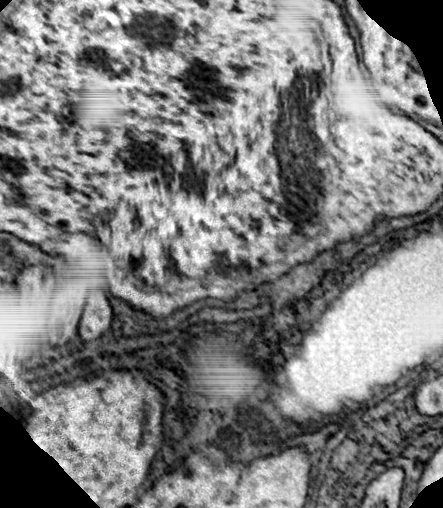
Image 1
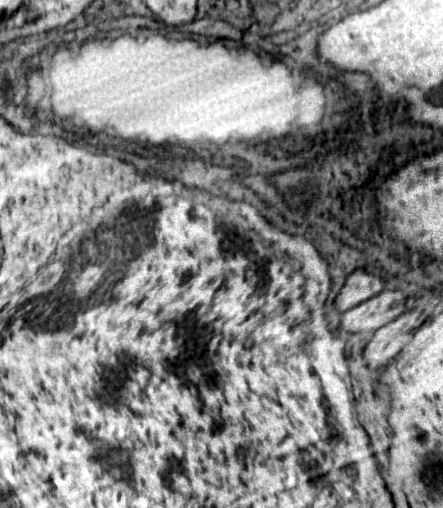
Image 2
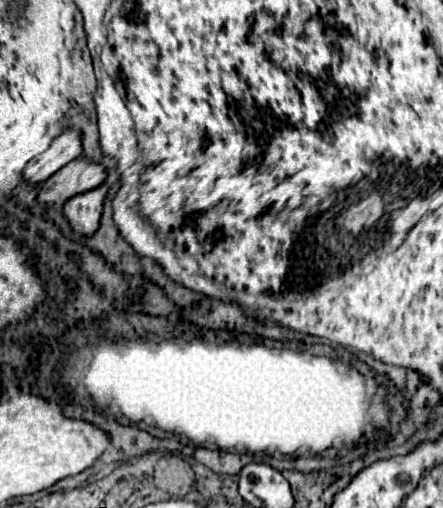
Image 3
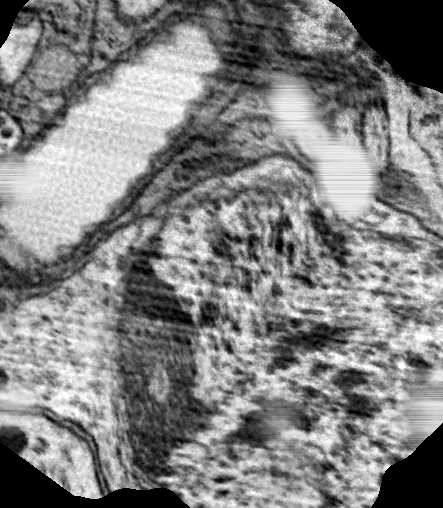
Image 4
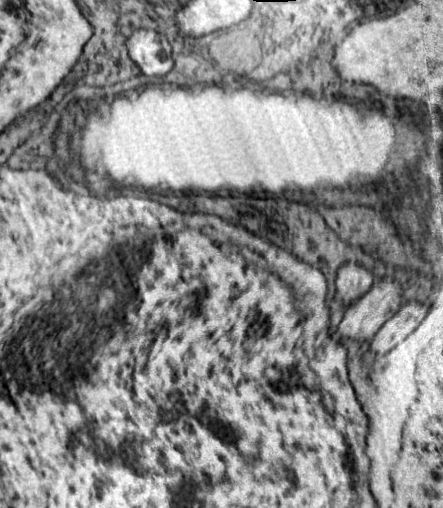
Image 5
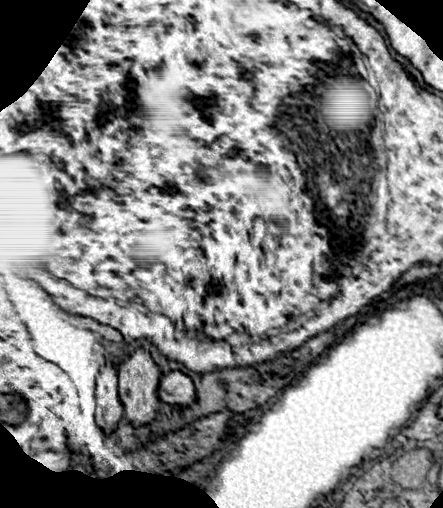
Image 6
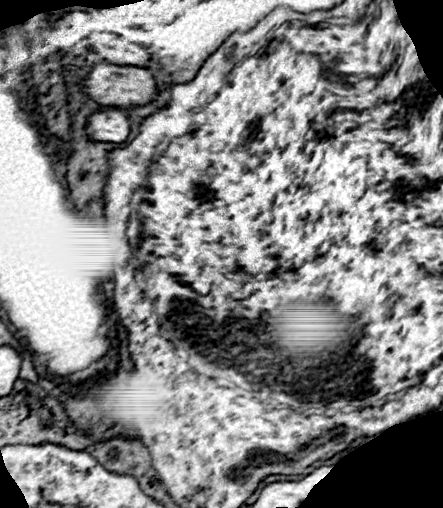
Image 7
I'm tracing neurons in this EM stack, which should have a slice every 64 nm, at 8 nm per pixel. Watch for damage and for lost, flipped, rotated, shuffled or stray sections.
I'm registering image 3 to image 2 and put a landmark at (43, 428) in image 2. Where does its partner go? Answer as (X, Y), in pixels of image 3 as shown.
(409, 65)

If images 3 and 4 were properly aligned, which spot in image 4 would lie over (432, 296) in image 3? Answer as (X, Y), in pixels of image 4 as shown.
(55, 385)

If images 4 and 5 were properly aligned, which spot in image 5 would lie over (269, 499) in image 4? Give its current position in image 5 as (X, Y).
(53, 499)

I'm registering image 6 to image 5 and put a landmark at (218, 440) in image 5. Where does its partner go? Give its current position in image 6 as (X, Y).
(148, 179)

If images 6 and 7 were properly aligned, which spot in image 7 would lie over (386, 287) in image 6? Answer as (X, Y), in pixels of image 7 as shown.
(139, 349)

